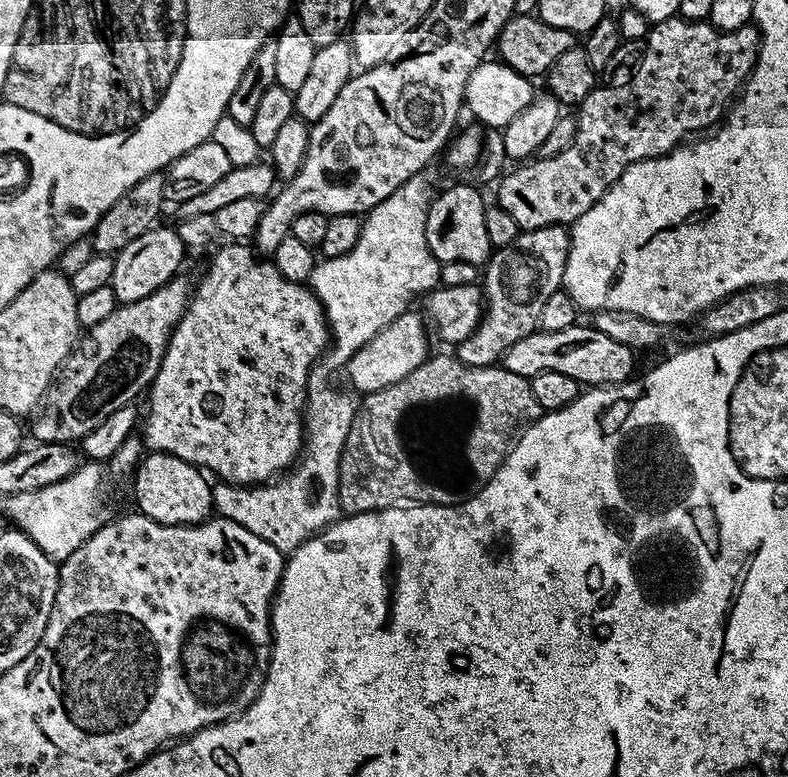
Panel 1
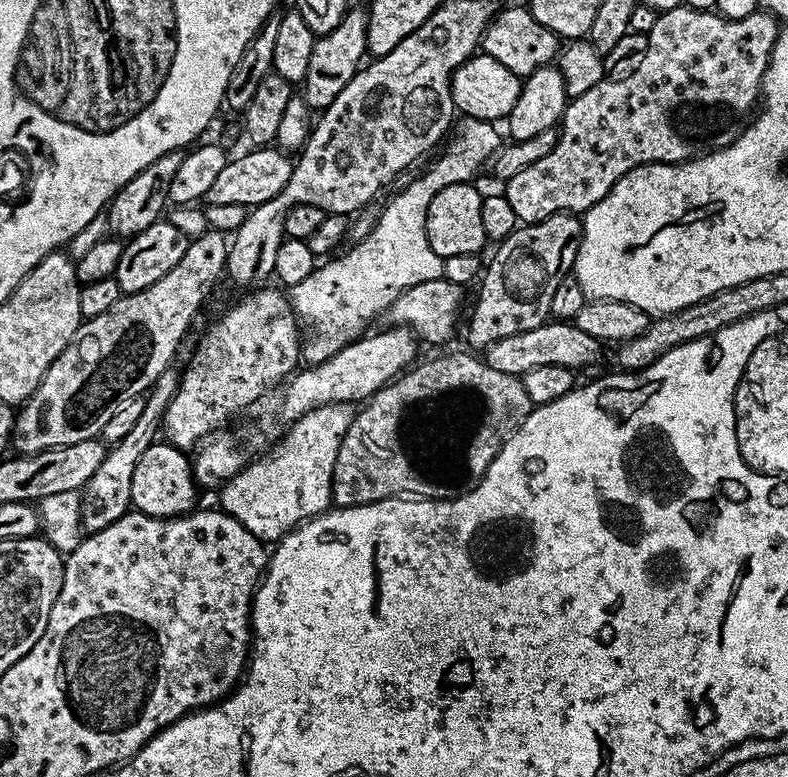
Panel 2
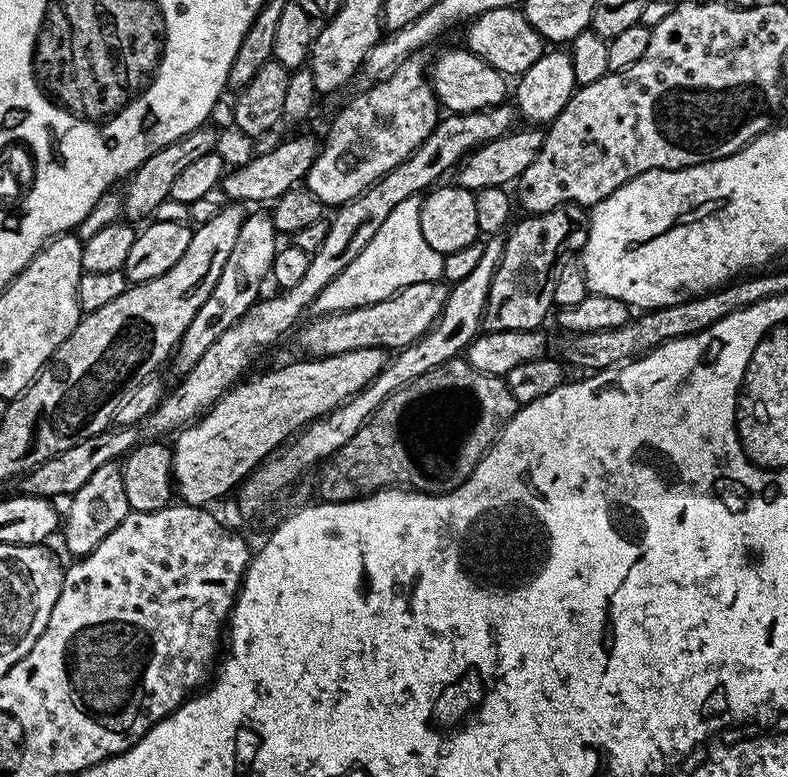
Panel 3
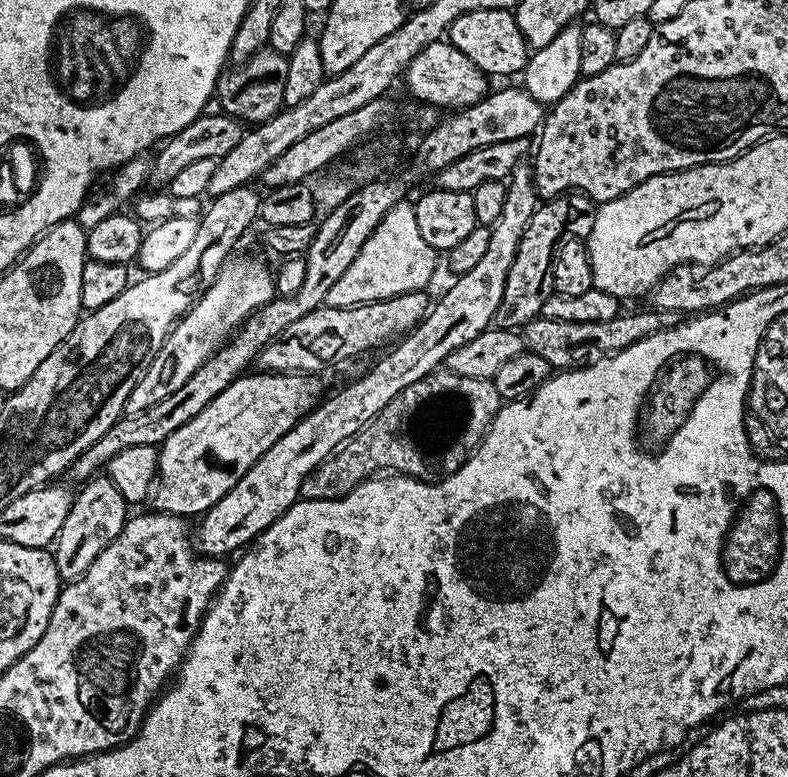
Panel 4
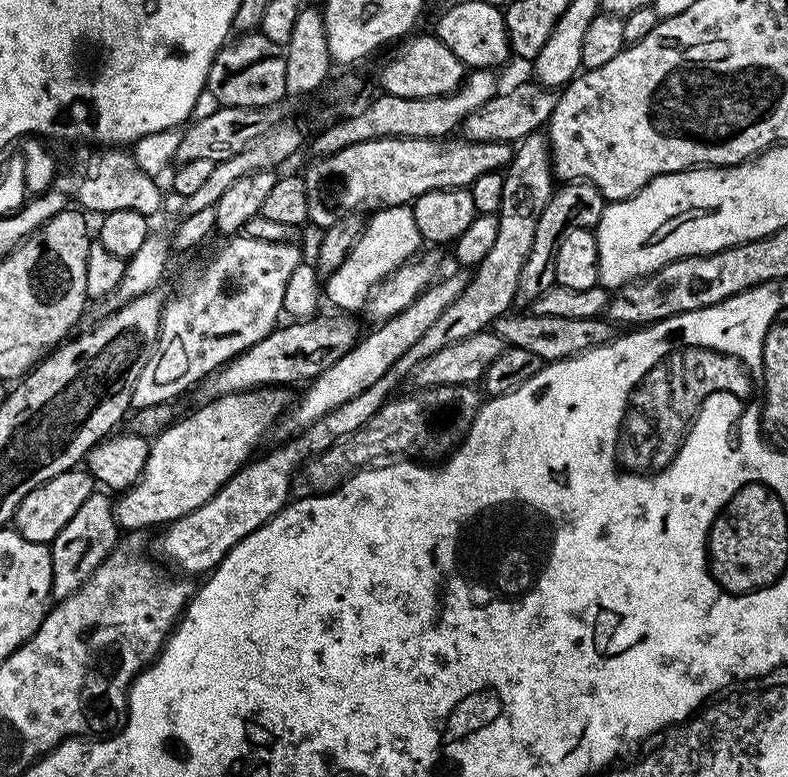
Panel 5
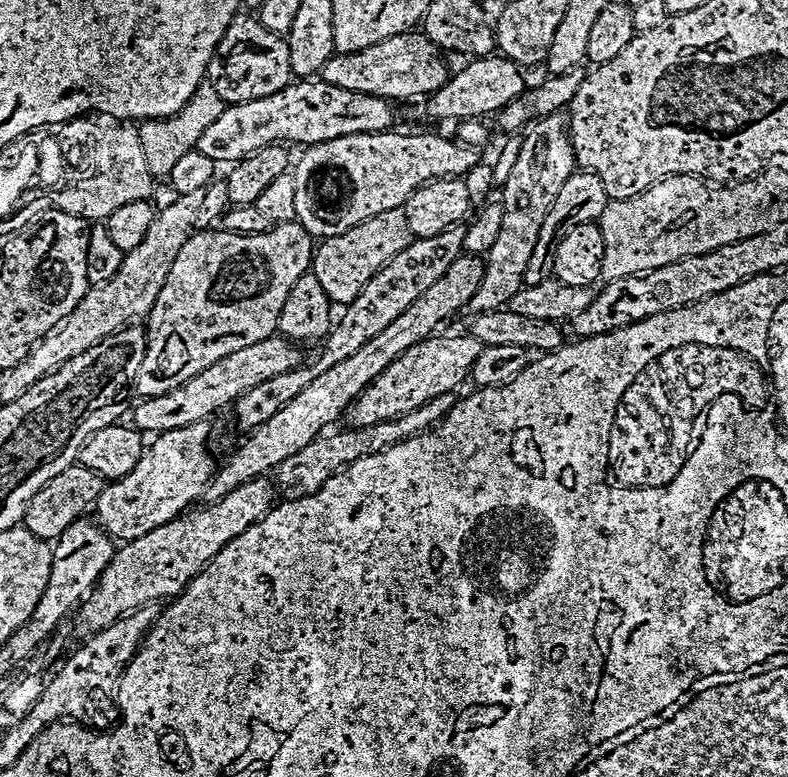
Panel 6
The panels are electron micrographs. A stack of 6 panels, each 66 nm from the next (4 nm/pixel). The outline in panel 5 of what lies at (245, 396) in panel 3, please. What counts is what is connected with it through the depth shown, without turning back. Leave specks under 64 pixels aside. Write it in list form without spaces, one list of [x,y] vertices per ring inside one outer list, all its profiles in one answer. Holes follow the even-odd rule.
[[[269,386],[252,391],[232,393],[203,403],[202,408],[188,417],[177,419],[160,435],[151,441],[144,473],[140,480],[115,501],[116,522],[121,529],[140,530],[152,528],[155,524],[167,526],[172,521],[198,510],[208,501],[231,476],[235,476],[253,459],[252,451],[260,444],[260,439],[272,428],[272,423],[289,407],[288,396],[283,387]]]

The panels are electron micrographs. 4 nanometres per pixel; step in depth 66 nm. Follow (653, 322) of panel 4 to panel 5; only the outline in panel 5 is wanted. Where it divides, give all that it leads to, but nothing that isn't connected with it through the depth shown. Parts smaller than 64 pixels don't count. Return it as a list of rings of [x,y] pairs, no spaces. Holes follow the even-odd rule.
[[[505,314],[496,321],[494,331],[505,345],[510,348],[530,350],[530,354],[538,354],[542,362],[569,360],[581,356],[600,344],[607,344],[613,339],[613,325],[605,319],[583,320],[582,318],[550,318],[549,316],[512,316]]]

